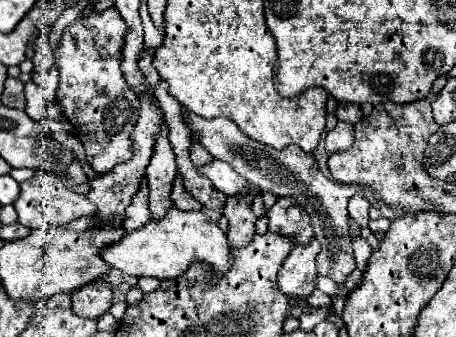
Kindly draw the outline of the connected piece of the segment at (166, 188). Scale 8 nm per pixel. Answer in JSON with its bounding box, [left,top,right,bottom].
[146,125,176,217]

